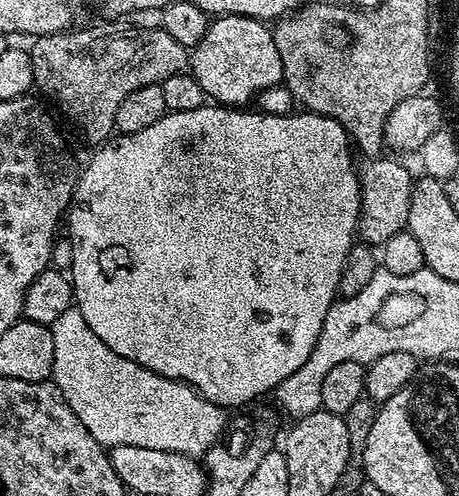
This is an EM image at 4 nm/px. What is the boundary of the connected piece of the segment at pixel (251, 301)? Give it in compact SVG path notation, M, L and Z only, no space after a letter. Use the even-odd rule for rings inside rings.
M203 106L196 110L167 112L166 115L160 118L160 122L152 122L152 126L147 126L144 130L115 135L113 139L103 143L95 151L99 152L87 162L86 168L84 164L78 178L78 184L74 188L74 198L70 201L68 209L70 252L74 255L70 260L68 275L74 285L74 304L80 310L80 314L84 314L84 322L88 322L92 334L96 334L96 338L100 338L100 342L104 342L104 346L116 350L116 354L120 354L132 362L152 370L164 378L182 380L185 384L190 384L205 400L213 404L219 404L224 410L238 408L241 404L250 404L253 400L258 400L261 396L268 395L269 392L271 395L278 389L280 382L284 382L292 374L296 374L296 370L300 370L300 366L304 366L304 362L308 362L308 358L312 354L312 350L322 333L324 318L328 314L328 310L335 304L336 297L339 295L338 283L340 282L340 274L344 270L351 248L356 243L358 215L362 205L360 172L357 167L354 169L355 153L352 151L352 140L351 137L347 136L346 128L340 126L340 122L305 110L295 110L289 116L268 116L258 110L253 110L254 112L246 111L250 110L243 110L238 106Z

